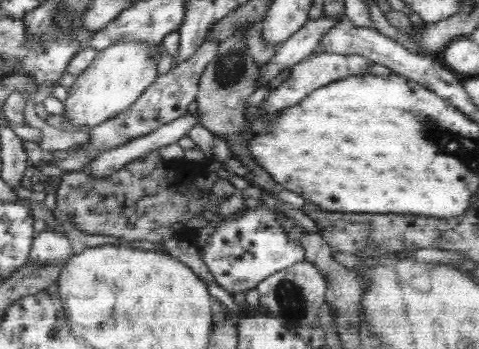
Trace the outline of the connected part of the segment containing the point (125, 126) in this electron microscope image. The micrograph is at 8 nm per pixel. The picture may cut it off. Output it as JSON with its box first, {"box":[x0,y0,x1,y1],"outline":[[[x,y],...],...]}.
{"box":[44,37,220,170],"outline":[[[207,37],[190,59],[173,65],[168,73],[159,75],[154,80],[153,85],[147,87],[145,93],[132,106],[108,119],[108,121],[95,125],[89,133],[88,143],[78,145],[76,151],[74,149],[64,149],[64,151],[54,151],[54,153],[44,152],[44,160],[49,160],[49,163],[63,170],[82,170],[96,155],[116,147],[120,148],[129,143],[128,141],[148,135],[148,133],[156,131],[158,127],[186,115],[187,107],[197,99],[201,75],[204,73],[206,66],[212,63],[217,56],[219,46],[220,43],[212,42]]]}

